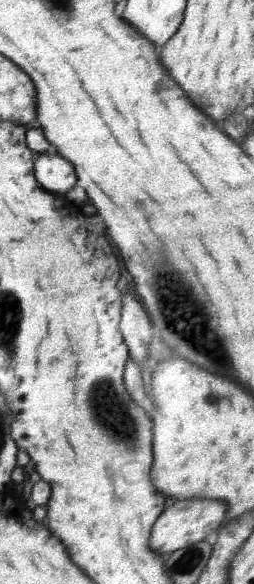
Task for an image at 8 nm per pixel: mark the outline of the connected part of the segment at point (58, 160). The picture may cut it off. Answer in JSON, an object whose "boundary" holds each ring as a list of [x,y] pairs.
{"boundary":[[[53,150],[35,155],[34,176],[41,186],[56,193],[66,193],[76,184],[72,162]]]}

